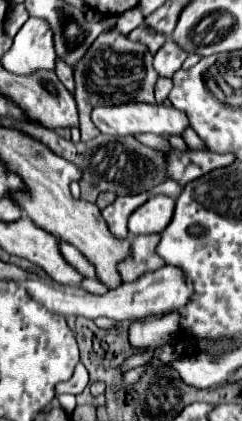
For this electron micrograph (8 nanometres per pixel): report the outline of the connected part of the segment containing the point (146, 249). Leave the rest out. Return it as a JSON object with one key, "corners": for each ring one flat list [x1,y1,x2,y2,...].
{"corners":[[161,234,135,236,131,240,131,256,119,266,123,282,133,282,145,272,155,272,157,268,165,266,165,262,157,254,159,240,161,240]]}

